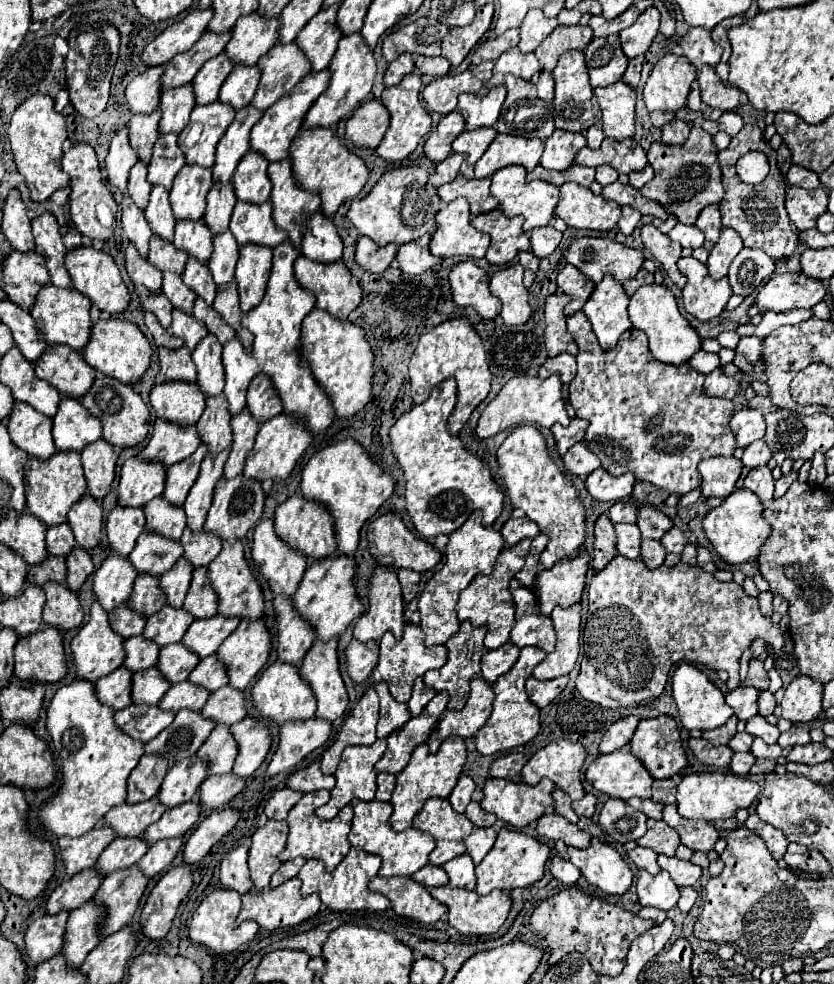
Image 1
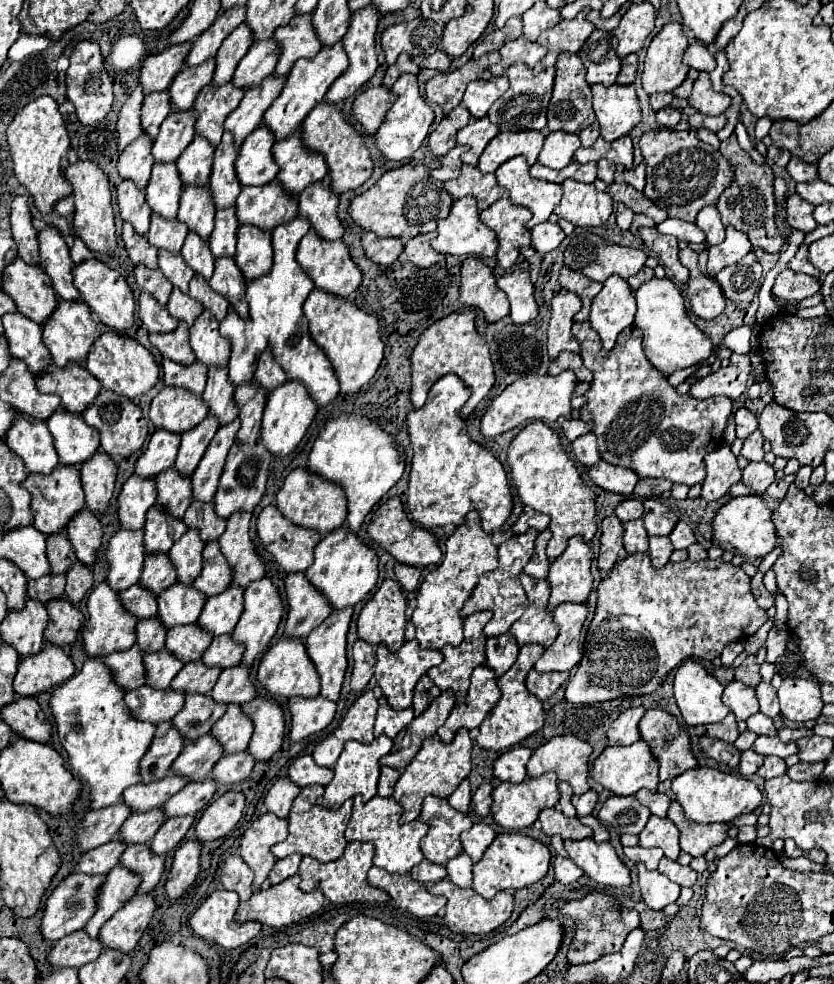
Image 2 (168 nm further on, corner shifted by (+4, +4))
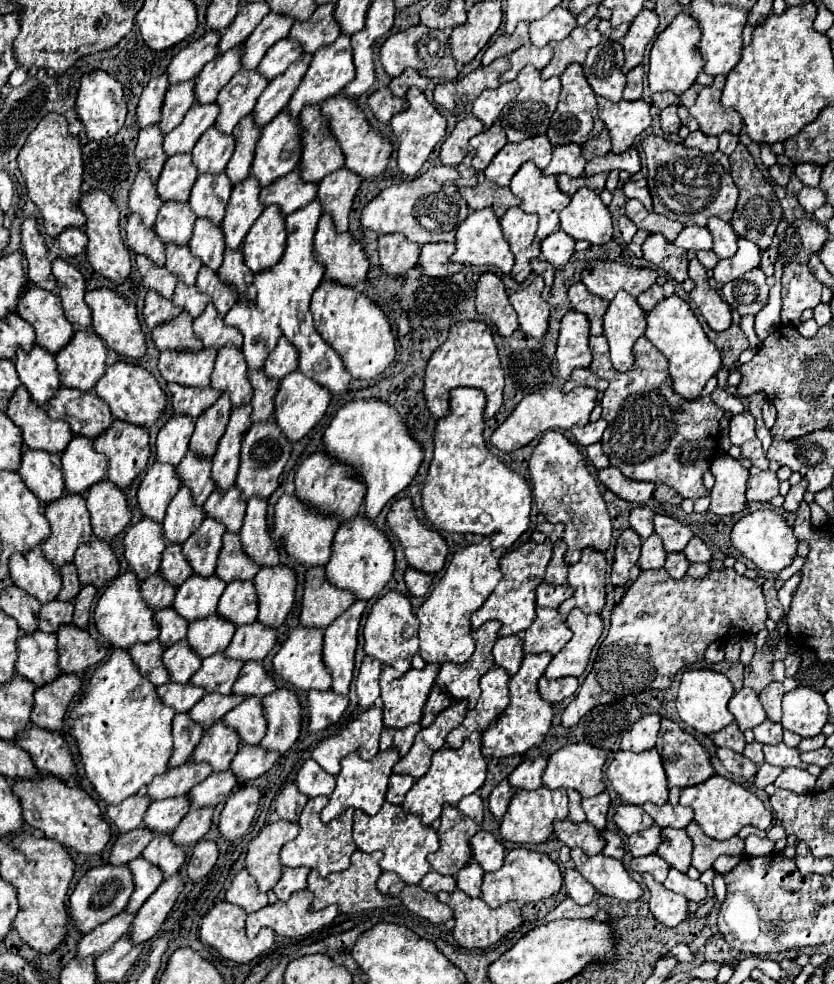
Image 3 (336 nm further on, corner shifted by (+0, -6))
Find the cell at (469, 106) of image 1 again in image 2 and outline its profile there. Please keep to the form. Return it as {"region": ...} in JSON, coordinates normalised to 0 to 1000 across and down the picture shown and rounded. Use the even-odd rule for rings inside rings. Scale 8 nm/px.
{"region":[[[597,77],[597,79],[588,79],[585,83],[580,81],[571,81],[566,85],[561,85],[556,100],[554,100],[554,108],[566,116],[566,120],[580,120],[588,112],[588,108],[609,91],[609,79],[607,77]]]}

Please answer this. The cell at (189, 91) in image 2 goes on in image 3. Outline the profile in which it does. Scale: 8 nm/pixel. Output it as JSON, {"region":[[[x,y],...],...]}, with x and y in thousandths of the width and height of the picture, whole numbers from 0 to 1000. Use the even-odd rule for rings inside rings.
{"region":[[[283,47],[264,57],[257,59],[257,63],[249,63],[240,77],[235,79],[235,102],[240,106],[252,106],[259,102],[264,89],[276,83],[276,79],[290,69],[288,67],[288,57],[290,57],[290,47]]]}

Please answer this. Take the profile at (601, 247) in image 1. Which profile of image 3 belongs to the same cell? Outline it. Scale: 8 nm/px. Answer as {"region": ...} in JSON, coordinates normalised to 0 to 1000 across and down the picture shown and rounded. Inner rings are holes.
{"region":[[[722,264],[707,266],[698,276],[698,287],[703,289],[703,293],[729,307],[739,301],[741,295],[751,295],[763,303],[767,297],[775,297],[787,287],[787,283],[789,278],[784,274]]]}

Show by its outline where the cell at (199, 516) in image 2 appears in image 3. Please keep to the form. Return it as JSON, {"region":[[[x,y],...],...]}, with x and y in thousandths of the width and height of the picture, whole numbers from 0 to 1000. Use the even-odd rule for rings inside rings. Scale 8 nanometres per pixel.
{"region":[[[283,492],[273,496],[273,500],[264,500],[261,496],[245,510],[247,524],[264,528],[273,541],[285,541],[290,537],[290,526],[295,520],[295,510],[288,508],[288,496]]]}

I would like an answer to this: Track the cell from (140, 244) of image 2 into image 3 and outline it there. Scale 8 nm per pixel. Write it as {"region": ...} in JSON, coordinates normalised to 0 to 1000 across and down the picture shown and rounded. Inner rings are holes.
{"region":[[[156,220],[151,230],[151,248],[163,258],[175,258],[185,266],[197,268],[199,248],[187,240],[185,232],[173,232],[168,220]]]}

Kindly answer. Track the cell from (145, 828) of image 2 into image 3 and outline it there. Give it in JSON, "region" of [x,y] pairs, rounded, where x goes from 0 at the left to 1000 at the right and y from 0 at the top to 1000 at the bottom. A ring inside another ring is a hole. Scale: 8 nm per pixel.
{"region":[[[211,809],[211,811],[201,811],[201,813],[189,813],[182,815],[175,829],[173,829],[173,837],[185,843],[187,848],[192,846],[209,846],[209,841],[216,837],[216,833],[225,827],[228,817],[225,817],[225,809]]]}

